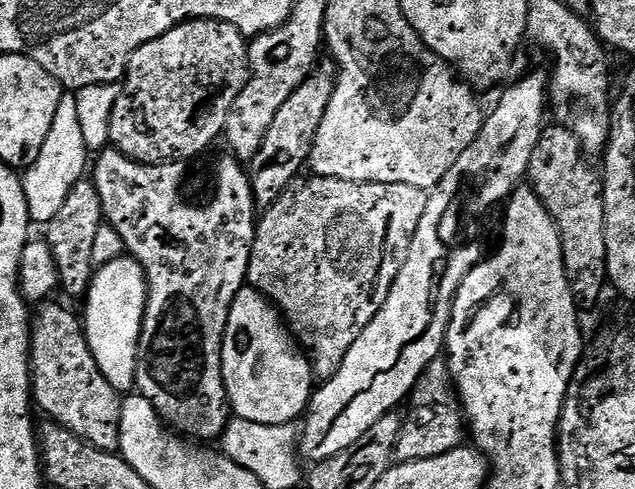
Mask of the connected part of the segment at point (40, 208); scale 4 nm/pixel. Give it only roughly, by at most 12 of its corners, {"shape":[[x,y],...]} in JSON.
{"shape":[[61,99],[22,176],[33,225],[60,217],[89,171],[75,99]]}

